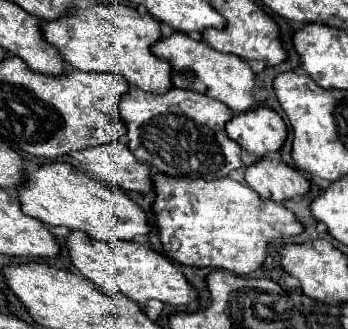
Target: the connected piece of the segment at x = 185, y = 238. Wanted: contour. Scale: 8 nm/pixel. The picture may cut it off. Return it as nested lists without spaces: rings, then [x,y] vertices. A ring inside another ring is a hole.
[[[155,175],[153,185],[157,191],[153,213],[159,225],[159,239],[165,253],[181,265],[249,275],[263,267],[273,241],[297,237],[305,231],[303,223],[281,203],[263,201],[251,187],[229,177],[203,181]]]

